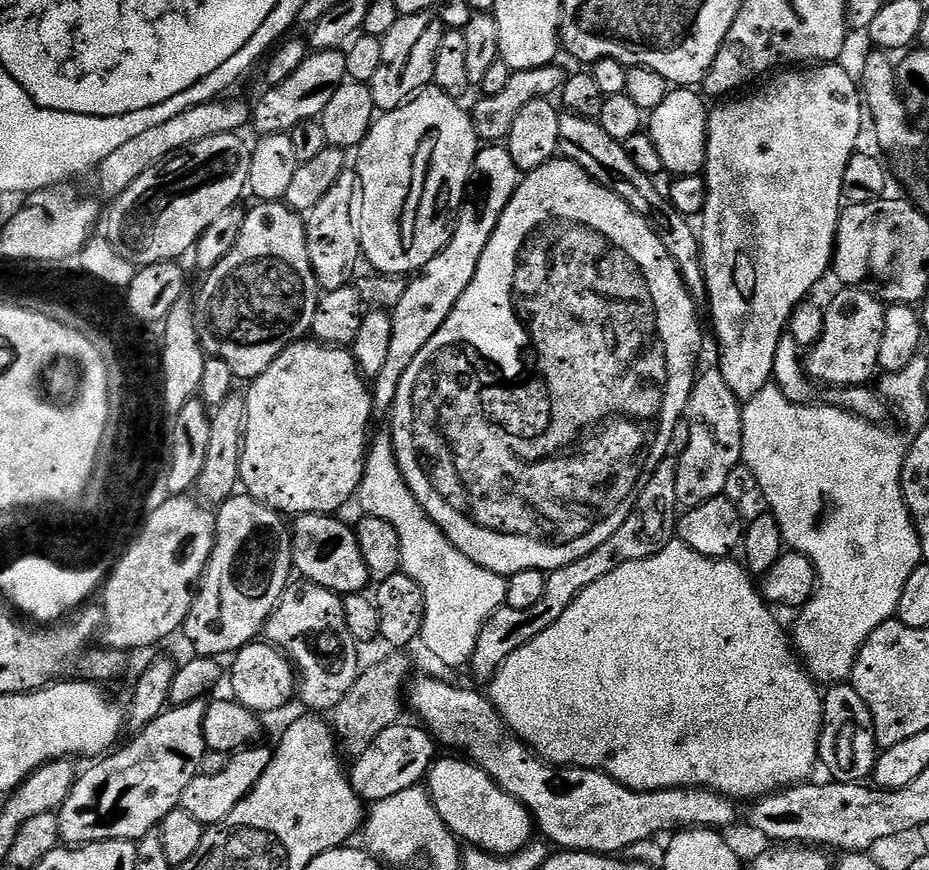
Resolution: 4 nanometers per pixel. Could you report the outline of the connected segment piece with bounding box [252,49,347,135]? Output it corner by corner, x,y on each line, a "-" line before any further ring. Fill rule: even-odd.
341,49
334,51
313,51
309,53
296,72
286,78
282,84
269,87
266,94
254,104
252,108
252,126
258,130
259,135
272,135
274,133
288,134
304,121
317,119
324,112
326,105
334,96
334,92
347,79
346,55

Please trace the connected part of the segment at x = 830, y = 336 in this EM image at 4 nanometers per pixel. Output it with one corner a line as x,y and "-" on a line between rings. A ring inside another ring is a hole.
841,287
839,291
823,309
824,333
807,353
807,373
812,380
824,386
846,388
867,385
871,376
877,375
880,366
878,350
882,350
885,305
860,288

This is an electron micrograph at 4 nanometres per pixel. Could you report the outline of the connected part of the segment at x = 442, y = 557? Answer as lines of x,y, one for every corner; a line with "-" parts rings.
391,431
375,433
371,441
368,457
364,459
364,473
360,483
358,501
360,512
366,516
382,518
390,522
402,542
402,562
400,567
418,586
422,586
426,598
426,618
422,633
422,645
436,660
441,660
448,668
471,665
472,655
478,646
478,636
482,626
499,608
505,607
504,599
508,581
470,562
458,546
446,538
441,528
422,510
418,498
406,486
402,470
398,466
396,451
392,445

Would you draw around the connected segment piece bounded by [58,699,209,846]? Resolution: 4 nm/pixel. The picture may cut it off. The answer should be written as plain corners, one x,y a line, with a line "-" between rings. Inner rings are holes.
202,699
169,707
150,726
135,733
125,748
117,747
111,754
97,759
93,768
88,768
85,772
83,769
77,775
76,784
70,790
66,802
58,810
61,841
68,846
83,846
99,840
139,842
148,832
157,831
166,814
180,807
186,786
190,786
190,782
201,775
200,763
208,752
204,741
204,719
208,706
209,701

